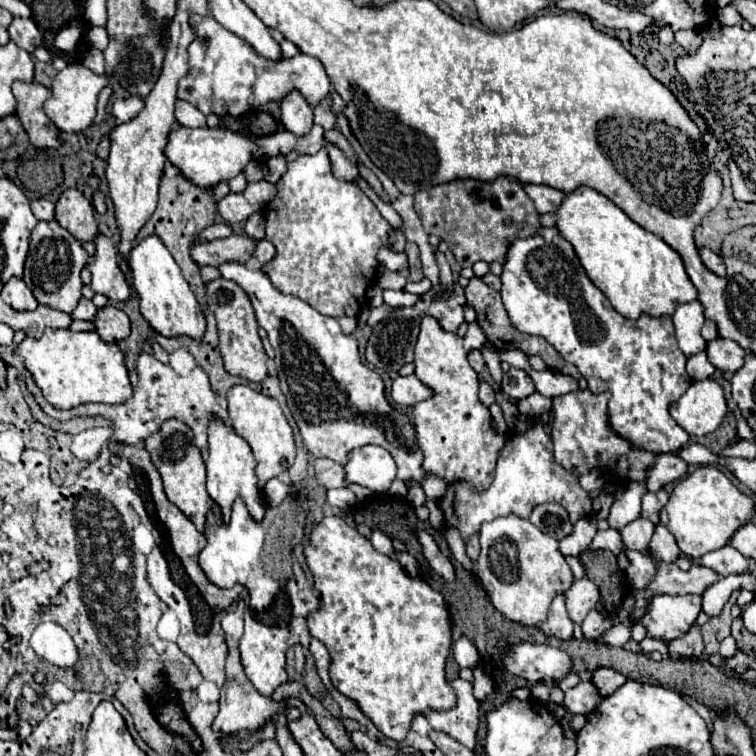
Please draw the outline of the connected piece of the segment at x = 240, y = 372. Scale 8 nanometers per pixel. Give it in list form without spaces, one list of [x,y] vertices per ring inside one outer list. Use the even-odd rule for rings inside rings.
[[[217,278],[207,284],[207,302],[209,302],[209,308],[213,308],[213,314],[217,318],[219,350],[221,350],[221,356],[225,362],[225,370],[229,374],[241,376],[245,380],[253,380],[253,382],[263,380],[267,376],[267,366],[265,366],[267,354],[265,354],[261,338],[257,334],[259,326],[257,326],[255,312],[253,312],[253,306],[251,306],[245,290],[241,290],[241,286],[237,286],[237,282]]]

